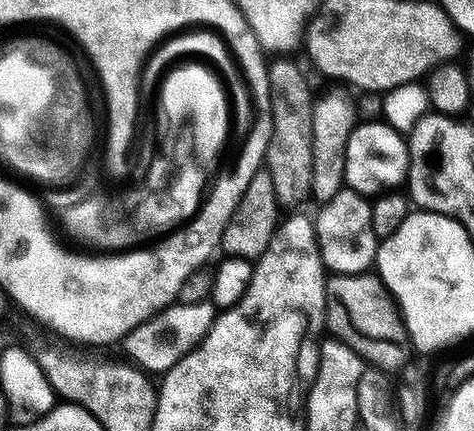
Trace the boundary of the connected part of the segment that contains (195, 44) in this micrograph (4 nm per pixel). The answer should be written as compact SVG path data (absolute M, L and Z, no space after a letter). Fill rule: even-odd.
M196 29L171 36L153 50L152 55L150 55L145 62L144 70L141 71L140 94L138 98L139 114L146 114L146 111L150 107L150 99L148 96L151 94L153 96L155 94L165 71L172 64L175 64L179 59L186 59L189 57L197 57L202 59L204 58L202 56L210 59L211 61L208 61L211 64L216 63L218 65L219 68L217 67L217 70L225 80L235 77L232 81L232 89L230 85L230 97L232 100L232 111L234 114L232 119L232 133L235 138L236 136L238 136L238 139L247 138L248 132L251 131L252 120L254 118L254 105L251 101L251 96L248 94L247 84L241 76L238 76L237 64L232 58L231 52L228 50L227 44L224 42L223 38L217 32L210 29Z

